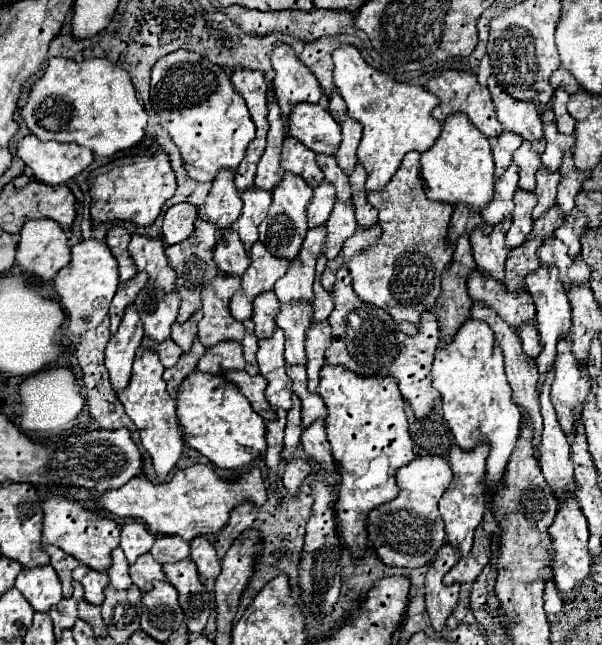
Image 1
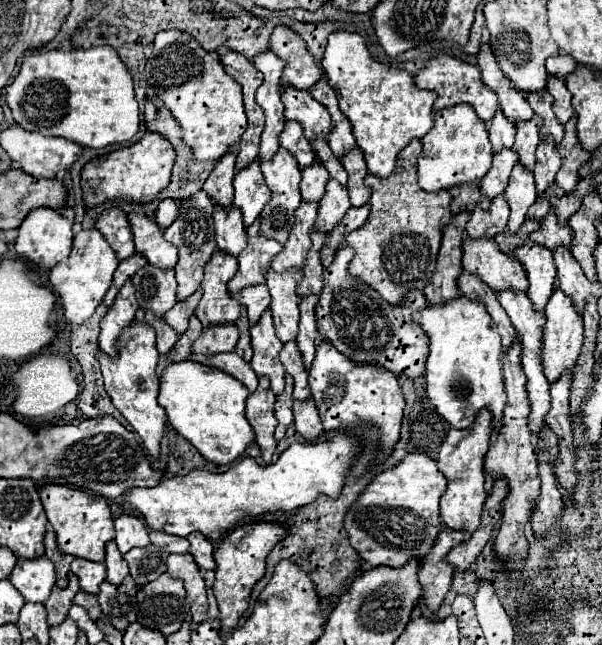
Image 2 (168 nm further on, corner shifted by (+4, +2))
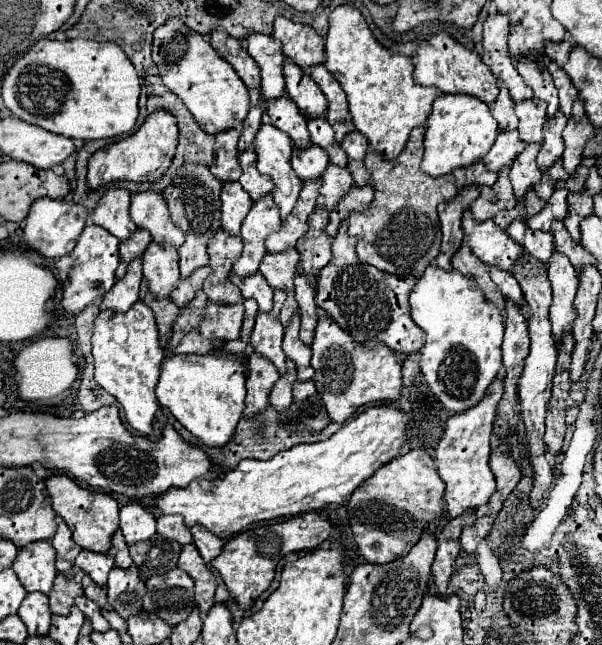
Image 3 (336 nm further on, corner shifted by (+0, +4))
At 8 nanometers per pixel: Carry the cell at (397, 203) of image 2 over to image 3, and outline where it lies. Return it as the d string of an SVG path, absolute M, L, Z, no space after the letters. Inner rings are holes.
M418 126L410 132L406 148L392 162L368 150L364 164L372 176L370 184L374 188L374 200L368 210L362 214L350 214L348 218L348 234L358 238L358 260L372 264L386 274L412 274L414 278L424 274L440 252L442 234L436 206L440 202L450 202L458 194L452 174L432 178L420 170L420 160L424 154L424 128L426 126Z

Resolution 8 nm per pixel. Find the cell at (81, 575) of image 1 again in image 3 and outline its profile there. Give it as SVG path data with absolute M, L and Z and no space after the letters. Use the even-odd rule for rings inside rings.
M82 550L74 564L82 568L98 586L106 586L108 572L114 568L114 558L110 554L96 554L90 550Z

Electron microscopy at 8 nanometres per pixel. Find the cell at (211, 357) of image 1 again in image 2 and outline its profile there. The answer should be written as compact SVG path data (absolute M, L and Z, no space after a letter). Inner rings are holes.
M216 324L216 328L204 328L202 336L196 338L192 350L196 354L220 354L232 352L238 342L236 324Z

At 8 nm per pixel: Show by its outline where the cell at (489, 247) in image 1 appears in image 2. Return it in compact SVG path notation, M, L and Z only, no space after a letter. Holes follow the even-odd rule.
M502 192L500 196L496 196L496 200L492 200L488 210L482 210L482 208L472 210L472 216L466 224L466 232L472 238L480 238L480 236L492 238L506 228L508 214L510 214L510 208L508 208L508 204L504 200L504 192Z

